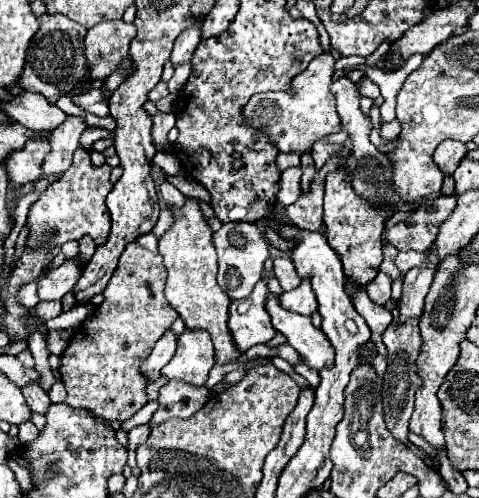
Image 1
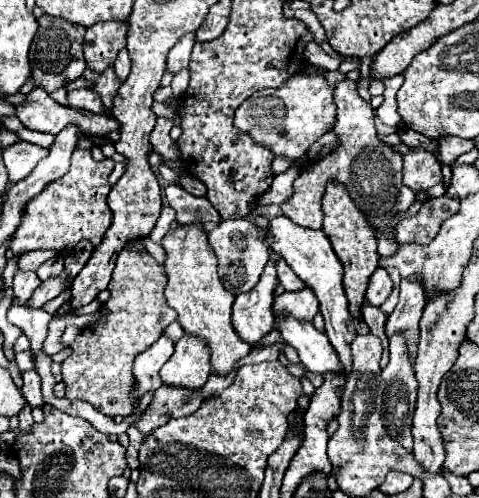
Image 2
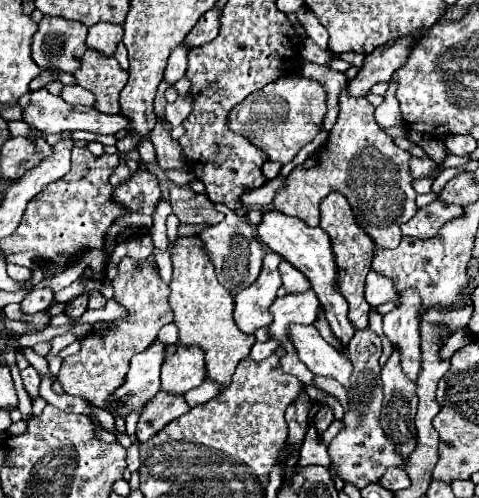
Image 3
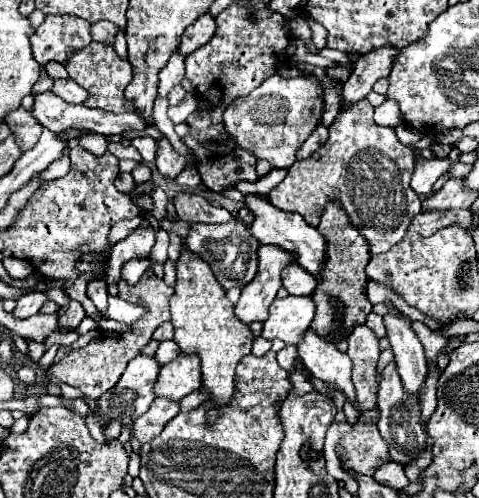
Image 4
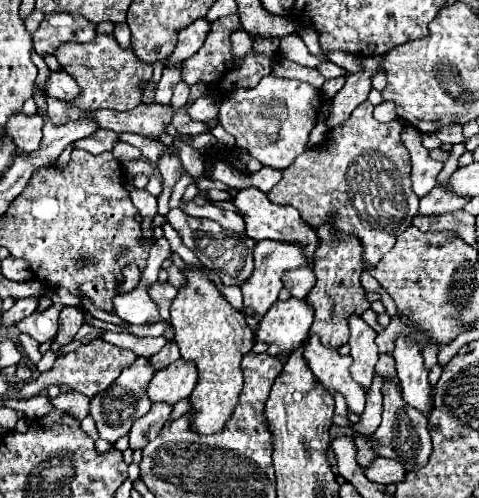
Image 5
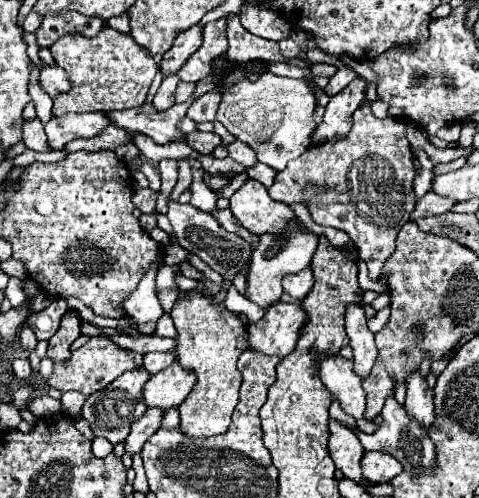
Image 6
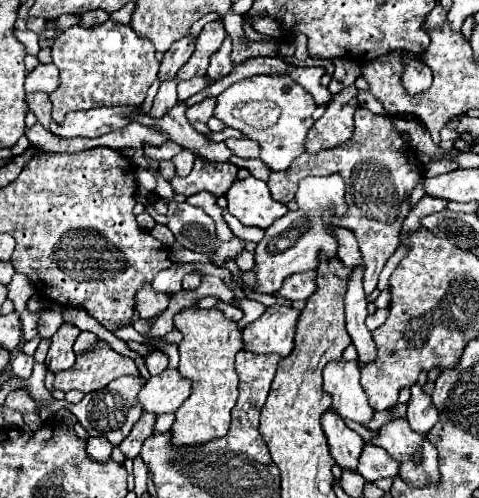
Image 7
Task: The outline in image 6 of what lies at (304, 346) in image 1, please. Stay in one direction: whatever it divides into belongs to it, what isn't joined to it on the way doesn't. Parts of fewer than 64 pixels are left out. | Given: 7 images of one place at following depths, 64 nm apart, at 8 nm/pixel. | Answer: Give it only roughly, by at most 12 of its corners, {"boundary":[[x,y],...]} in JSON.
{"boundary":[[352,360],[320,362],[320,380],[356,420],[364,418],[366,394]]}

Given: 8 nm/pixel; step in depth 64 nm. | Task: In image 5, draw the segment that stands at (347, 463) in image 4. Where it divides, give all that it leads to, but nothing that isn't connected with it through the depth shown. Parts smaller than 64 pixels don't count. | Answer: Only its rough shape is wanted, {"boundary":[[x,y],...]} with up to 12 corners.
{"boundary":[[354,438],[358,464],[366,468],[376,454],[364,438]]}

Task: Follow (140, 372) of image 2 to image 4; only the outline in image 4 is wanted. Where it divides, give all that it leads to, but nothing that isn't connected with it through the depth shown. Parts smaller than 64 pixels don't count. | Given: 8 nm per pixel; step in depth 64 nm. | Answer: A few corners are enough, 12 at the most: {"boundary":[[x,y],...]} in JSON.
{"boundary":[[138,354],[98,406],[108,440],[148,412],[158,362]]}

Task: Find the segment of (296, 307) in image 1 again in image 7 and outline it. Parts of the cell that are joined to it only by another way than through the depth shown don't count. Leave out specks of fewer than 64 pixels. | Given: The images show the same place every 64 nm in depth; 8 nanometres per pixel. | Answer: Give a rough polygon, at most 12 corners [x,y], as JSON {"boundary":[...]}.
{"boundary":[[270,306],[242,330],[244,348],[288,356],[300,312]]}

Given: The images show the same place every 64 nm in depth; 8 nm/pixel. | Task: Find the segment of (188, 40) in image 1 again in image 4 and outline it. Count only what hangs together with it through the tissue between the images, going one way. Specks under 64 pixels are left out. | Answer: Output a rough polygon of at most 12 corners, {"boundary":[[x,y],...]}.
{"boundary":[[174,52],[160,70],[158,96],[184,78],[184,56]]}

